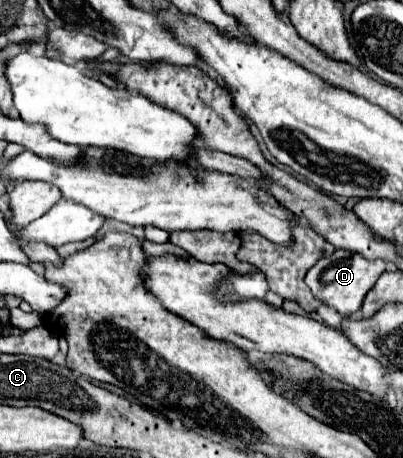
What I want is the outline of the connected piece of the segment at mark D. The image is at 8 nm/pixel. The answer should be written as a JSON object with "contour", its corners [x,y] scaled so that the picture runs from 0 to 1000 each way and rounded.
{"contour":[[[836,544],[826,557],[787,570],[762,605],[757,618],[767,622],[767,631],[777,635],[777,644],[797,657],[806,657],[806,666],[831,670],[846,688],[871,692],[876,683],[886,683],[886,675],[896,675],[906,644],[916,640],[916,631],[931,622],[931,614],[940,609],[940,600],[960,587],[950,566],[906,566],[891,552],[871,552],[861,544]]]}

